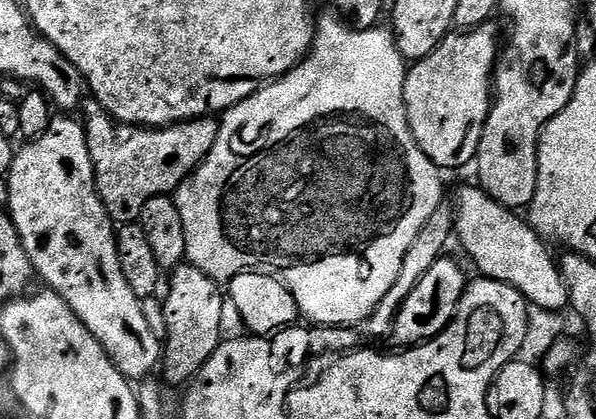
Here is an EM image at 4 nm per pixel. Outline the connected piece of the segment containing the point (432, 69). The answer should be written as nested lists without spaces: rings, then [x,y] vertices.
[[[493,22],[479,27],[459,30],[443,39],[442,44],[428,57],[417,60],[407,70],[404,85],[404,105],[410,131],[418,147],[433,161],[439,169],[446,167],[466,167],[478,158],[478,142],[484,125],[488,121],[492,102],[492,80],[494,65],[498,61],[500,39]]]

